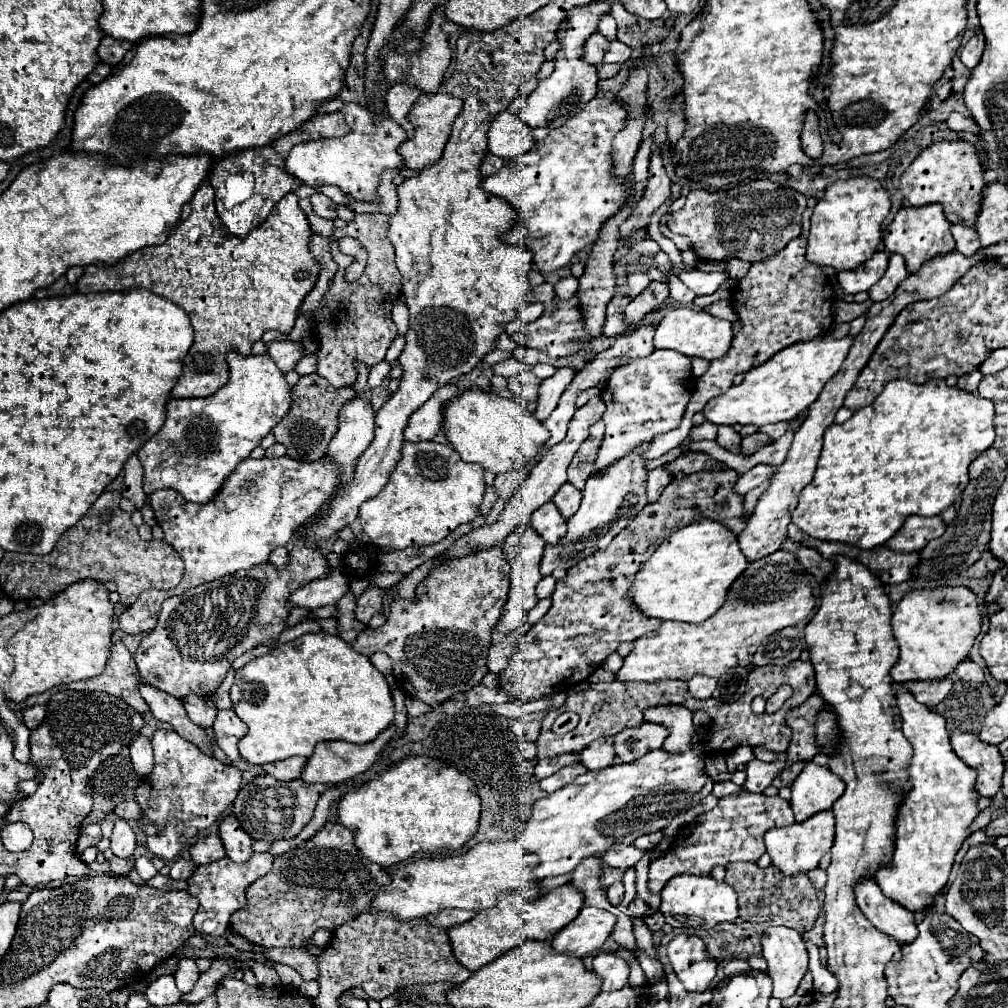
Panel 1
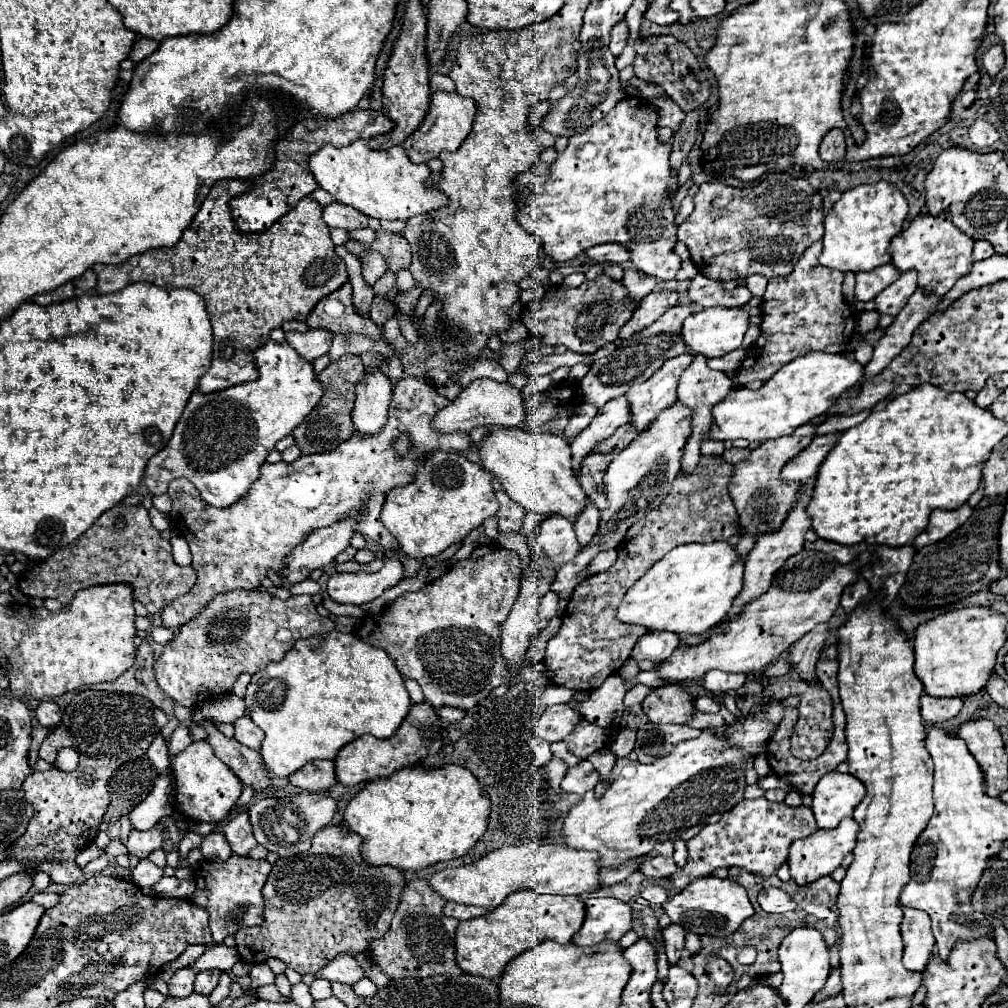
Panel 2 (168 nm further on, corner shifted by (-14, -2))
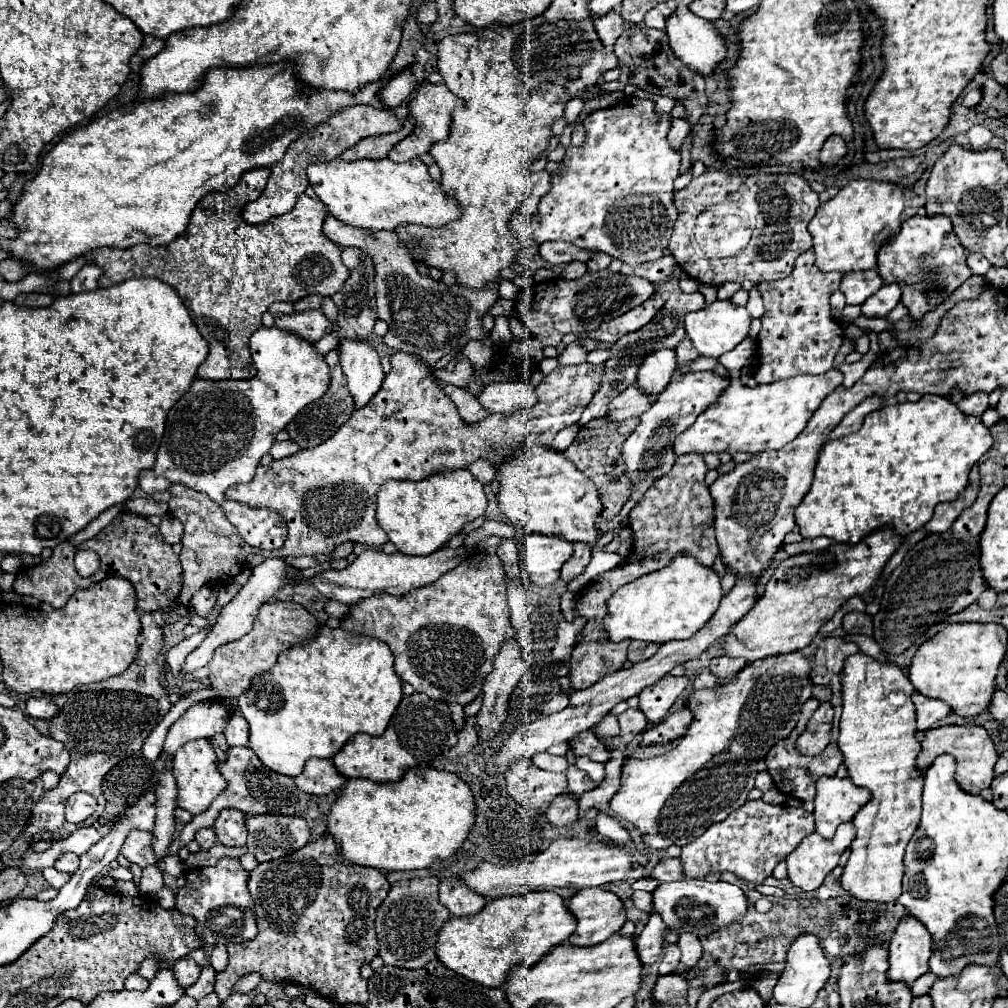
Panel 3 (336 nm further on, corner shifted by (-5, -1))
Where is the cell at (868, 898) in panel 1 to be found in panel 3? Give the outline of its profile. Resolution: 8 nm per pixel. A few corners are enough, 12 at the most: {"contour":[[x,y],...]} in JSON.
{"contour":[[906,915],[888,951],[888,977],[912,985],[928,971],[930,931]]}

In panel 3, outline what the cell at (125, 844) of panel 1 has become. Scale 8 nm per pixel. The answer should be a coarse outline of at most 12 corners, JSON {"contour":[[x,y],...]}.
{"contour":[[134,831],[122,845],[122,855],[140,867],[154,865],[154,835]]}

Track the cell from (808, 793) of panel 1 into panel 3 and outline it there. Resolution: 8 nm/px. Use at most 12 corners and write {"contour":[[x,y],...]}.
{"contour":[[848,777],[816,781],[816,831],[830,839],[870,791]]}

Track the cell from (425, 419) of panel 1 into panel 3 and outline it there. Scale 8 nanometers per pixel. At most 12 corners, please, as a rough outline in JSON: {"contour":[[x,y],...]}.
{"contour":[[526,381],[486,385],[478,401],[490,413],[514,413],[536,403]]}

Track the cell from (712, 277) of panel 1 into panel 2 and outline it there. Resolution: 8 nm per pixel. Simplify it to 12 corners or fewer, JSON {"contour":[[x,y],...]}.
{"contour":[[645,98],[569,138],[517,220],[557,264],[617,242],[681,266],[671,142]]}

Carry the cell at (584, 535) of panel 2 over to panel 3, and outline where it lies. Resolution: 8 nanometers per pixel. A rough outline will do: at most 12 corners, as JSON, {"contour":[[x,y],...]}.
{"contour":[[574,543],[560,577],[568,583],[590,563],[592,547]]}

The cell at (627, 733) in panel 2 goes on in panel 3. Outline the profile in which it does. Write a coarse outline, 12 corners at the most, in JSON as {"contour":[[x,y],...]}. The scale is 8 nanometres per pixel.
{"contour":[[640,709],[618,715],[622,745],[630,743],[648,725]]}

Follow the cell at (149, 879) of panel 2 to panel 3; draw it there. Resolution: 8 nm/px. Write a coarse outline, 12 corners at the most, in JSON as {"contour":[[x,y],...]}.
{"contour":[[156,865],[142,869],[140,893],[152,895],[164,885]]}

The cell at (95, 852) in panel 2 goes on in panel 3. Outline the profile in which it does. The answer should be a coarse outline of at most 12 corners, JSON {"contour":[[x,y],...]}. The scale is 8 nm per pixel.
{"contour":[[64,853],[56,861],[58,871],[74,873],[78,869],[78,855]]}

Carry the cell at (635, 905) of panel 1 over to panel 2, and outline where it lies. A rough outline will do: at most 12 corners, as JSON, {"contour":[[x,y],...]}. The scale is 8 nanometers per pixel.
{"contour":[[657,884],[643,888],[639,896],[649,904],[665,904],[667,890]]}

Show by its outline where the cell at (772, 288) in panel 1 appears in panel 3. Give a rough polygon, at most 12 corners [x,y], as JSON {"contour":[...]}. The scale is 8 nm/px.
{"contour":[[814,251],[764,281],[754,379],[832,369],[844,333],[830,313],[842,275]]}

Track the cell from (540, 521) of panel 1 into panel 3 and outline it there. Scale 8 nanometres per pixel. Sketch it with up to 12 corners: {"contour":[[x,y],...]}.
{"contour":[[527,535],[522,559],[530,581],[550,585],[572,555],[556,535]]}

